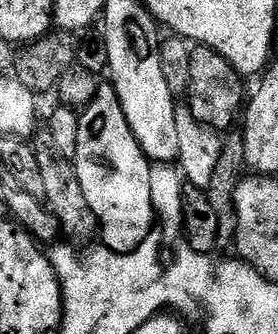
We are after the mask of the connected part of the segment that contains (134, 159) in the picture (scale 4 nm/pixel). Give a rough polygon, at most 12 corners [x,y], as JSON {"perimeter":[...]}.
{"perimeter":[[114,87],[81,110],[72,163],[101,243],[152,235],[152,164]]}

